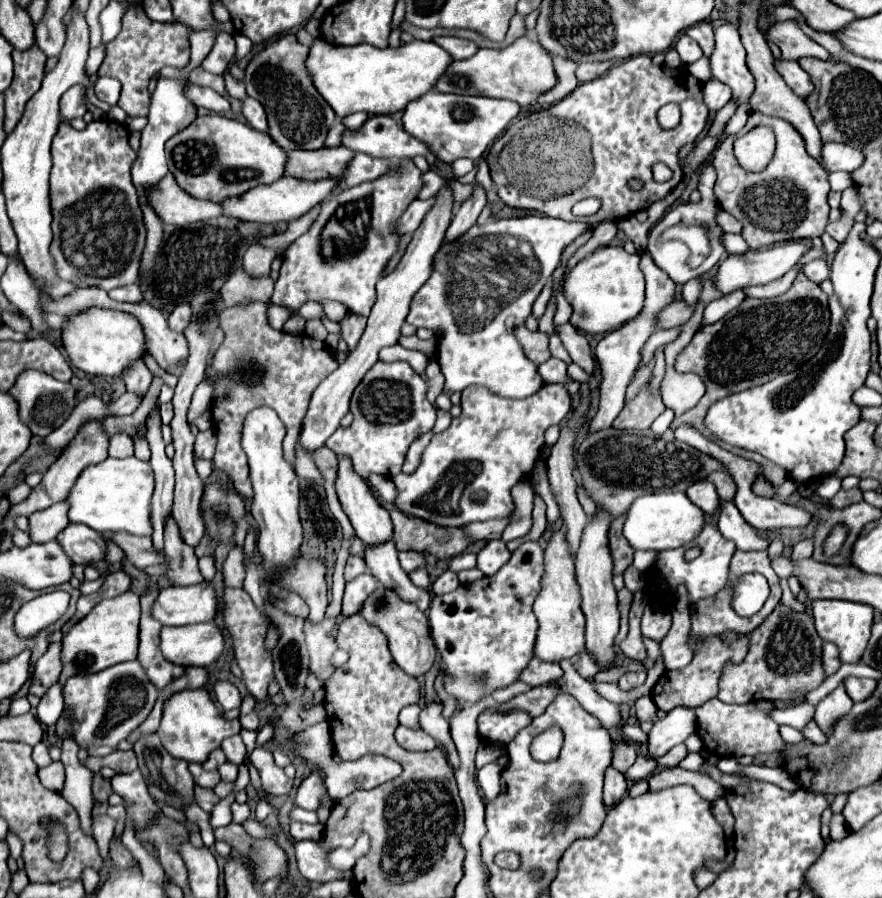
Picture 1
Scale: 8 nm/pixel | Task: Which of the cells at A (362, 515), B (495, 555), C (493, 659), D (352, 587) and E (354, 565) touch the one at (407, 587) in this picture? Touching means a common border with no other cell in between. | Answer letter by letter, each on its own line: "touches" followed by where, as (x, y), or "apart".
A: touches (377, 543)
B: apart
C: touches (429, 603)
D: touches (374, 576)
E: touches (365, 562)

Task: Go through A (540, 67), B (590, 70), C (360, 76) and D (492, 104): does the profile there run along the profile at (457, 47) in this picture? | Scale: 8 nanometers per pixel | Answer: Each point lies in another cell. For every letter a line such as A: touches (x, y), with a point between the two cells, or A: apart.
A: touches (466, 57)
B: apart
C: touches (444, 49)
D: apart

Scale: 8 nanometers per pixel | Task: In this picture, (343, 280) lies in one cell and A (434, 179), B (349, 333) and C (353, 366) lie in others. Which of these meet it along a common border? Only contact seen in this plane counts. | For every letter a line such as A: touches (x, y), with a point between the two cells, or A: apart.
A: touches (420, 186)
B: touches (357, 313)
C: touches (376, 296)

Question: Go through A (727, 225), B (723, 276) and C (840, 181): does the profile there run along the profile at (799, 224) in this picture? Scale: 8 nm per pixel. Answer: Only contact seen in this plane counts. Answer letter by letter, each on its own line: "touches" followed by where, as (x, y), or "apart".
A: touches (733, 217)
B: touches (781, 241)
C: touches (829, 182)

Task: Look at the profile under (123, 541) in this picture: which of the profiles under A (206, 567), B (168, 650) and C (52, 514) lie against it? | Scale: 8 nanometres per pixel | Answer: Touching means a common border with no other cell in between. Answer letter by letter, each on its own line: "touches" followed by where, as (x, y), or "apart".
A: apart
B: apart
C: apart

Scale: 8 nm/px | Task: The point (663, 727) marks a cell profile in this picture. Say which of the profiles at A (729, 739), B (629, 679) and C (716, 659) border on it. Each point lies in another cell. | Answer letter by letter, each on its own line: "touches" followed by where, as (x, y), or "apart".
A: touches (695, 720)
B: apart
C: touches (679, 706)

